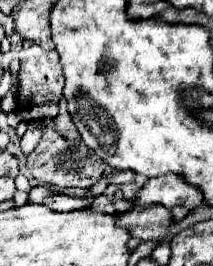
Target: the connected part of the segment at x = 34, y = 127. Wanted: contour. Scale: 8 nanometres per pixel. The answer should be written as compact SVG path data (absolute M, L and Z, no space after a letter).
M31 123L27 125L27 130L20 141L23 154L29 155L33 151L37 143L39 143L41 135L41 127L39 125Z

